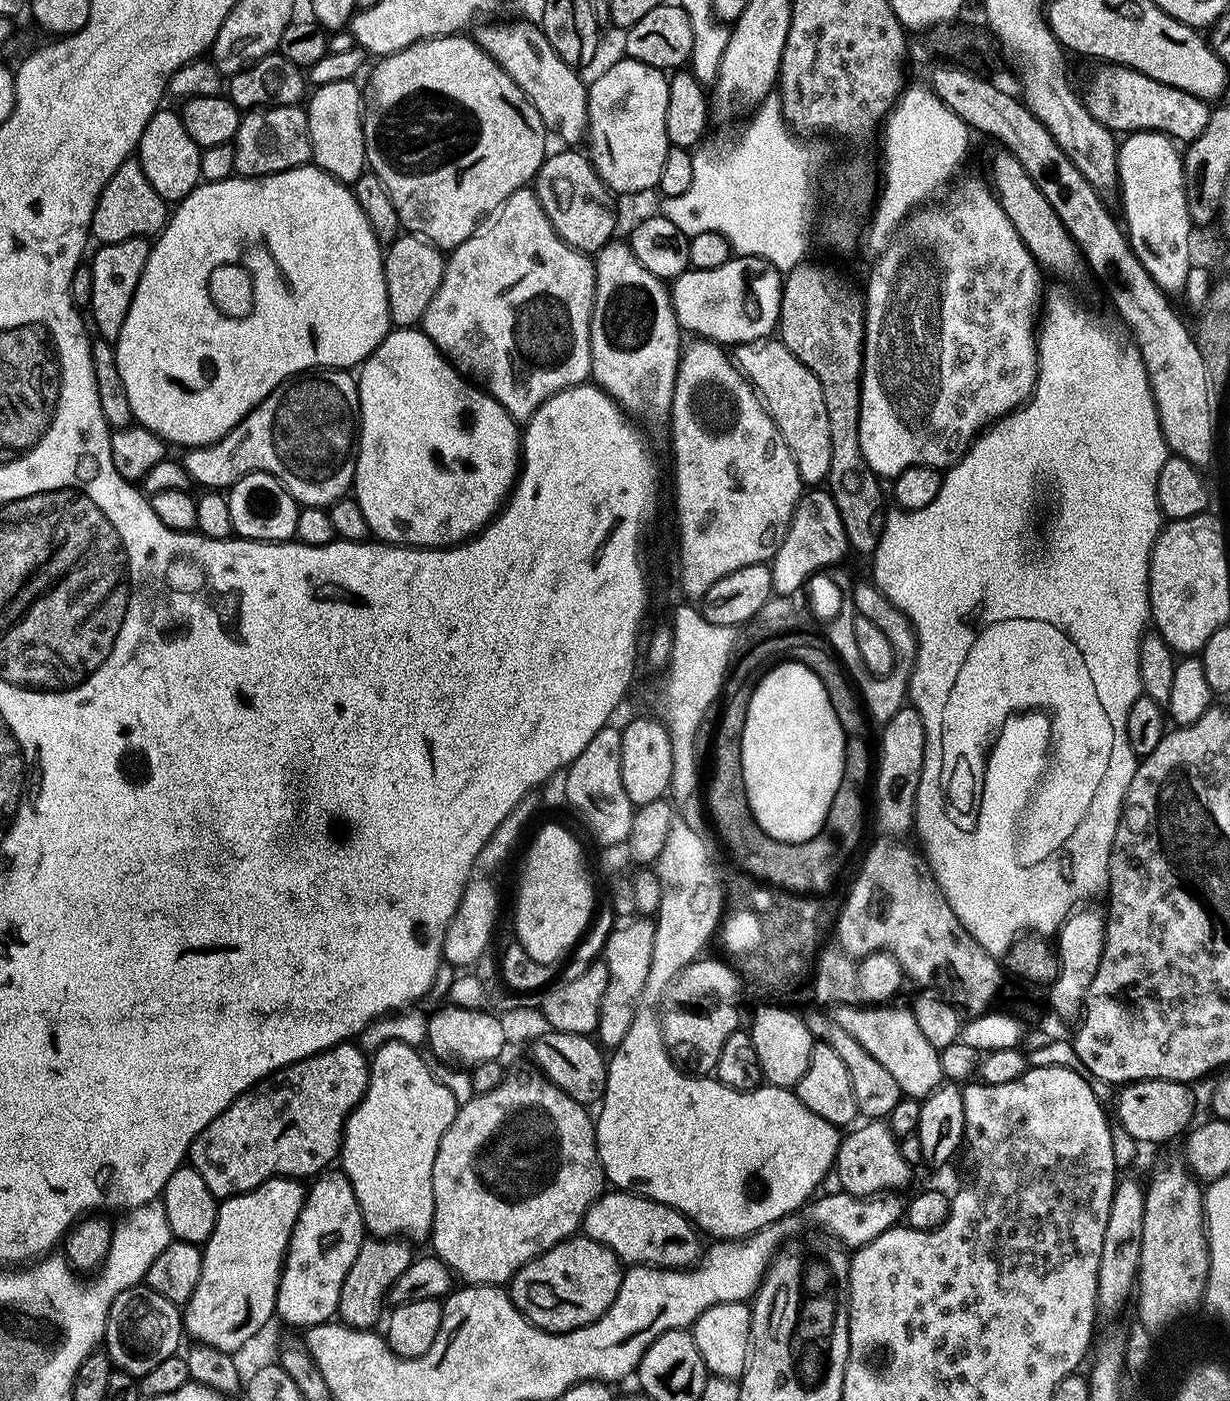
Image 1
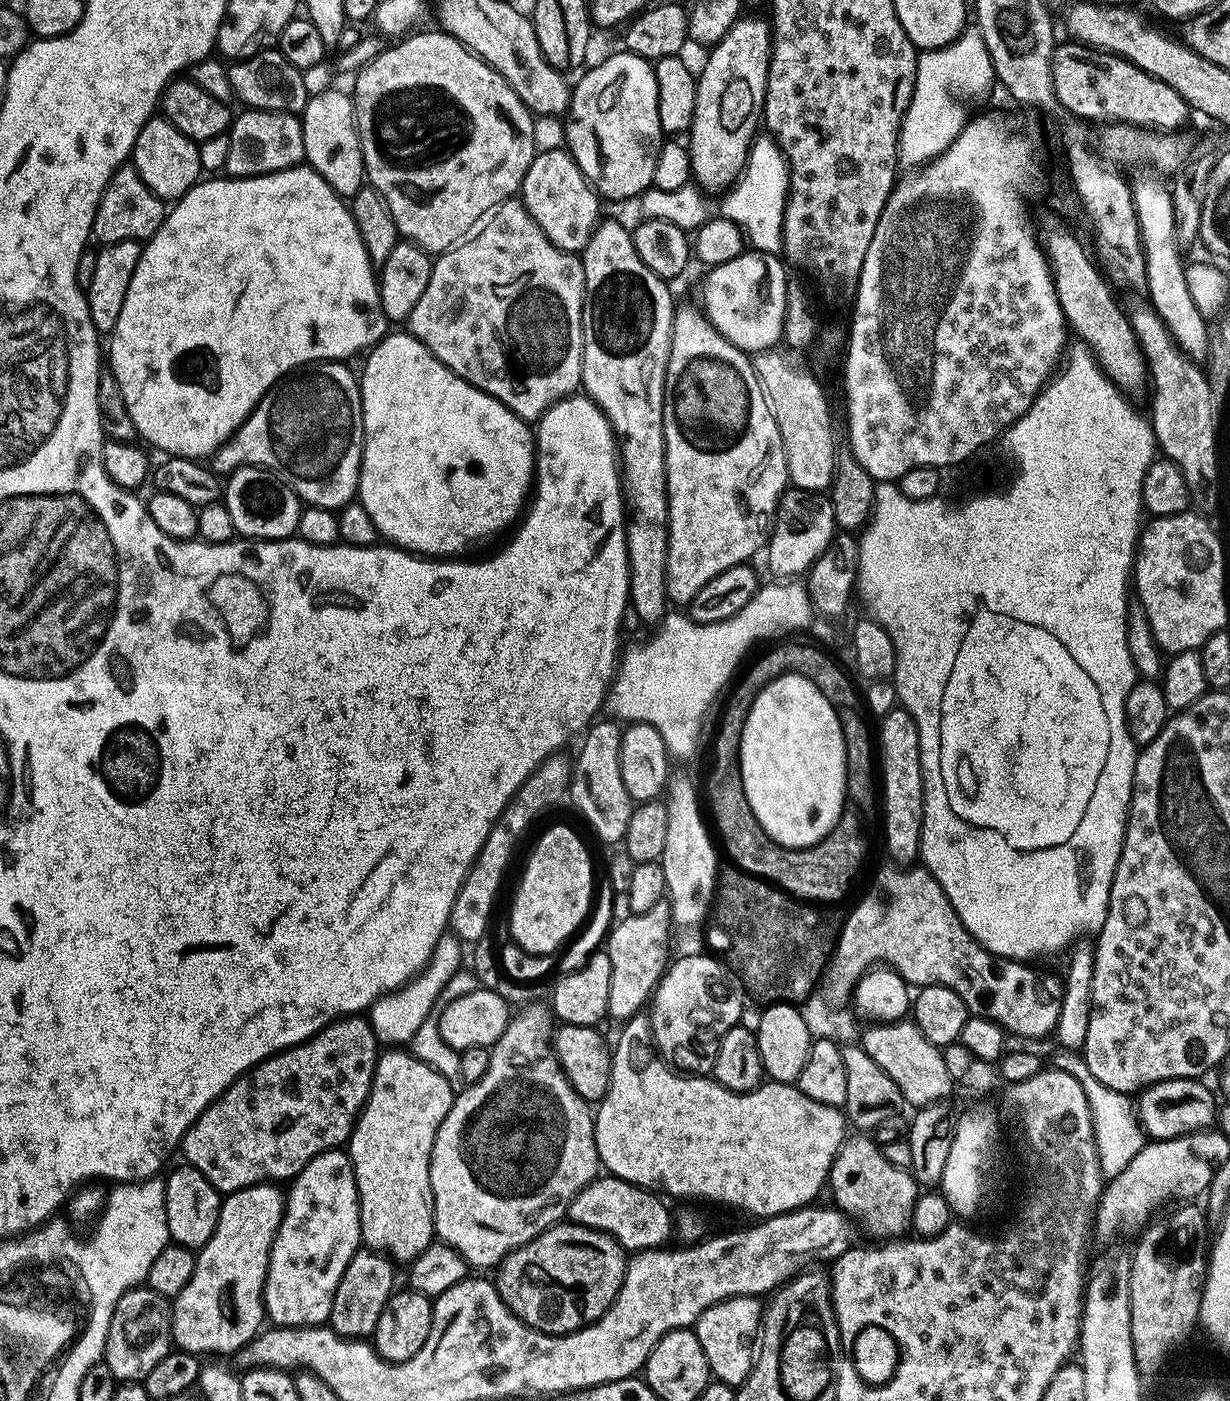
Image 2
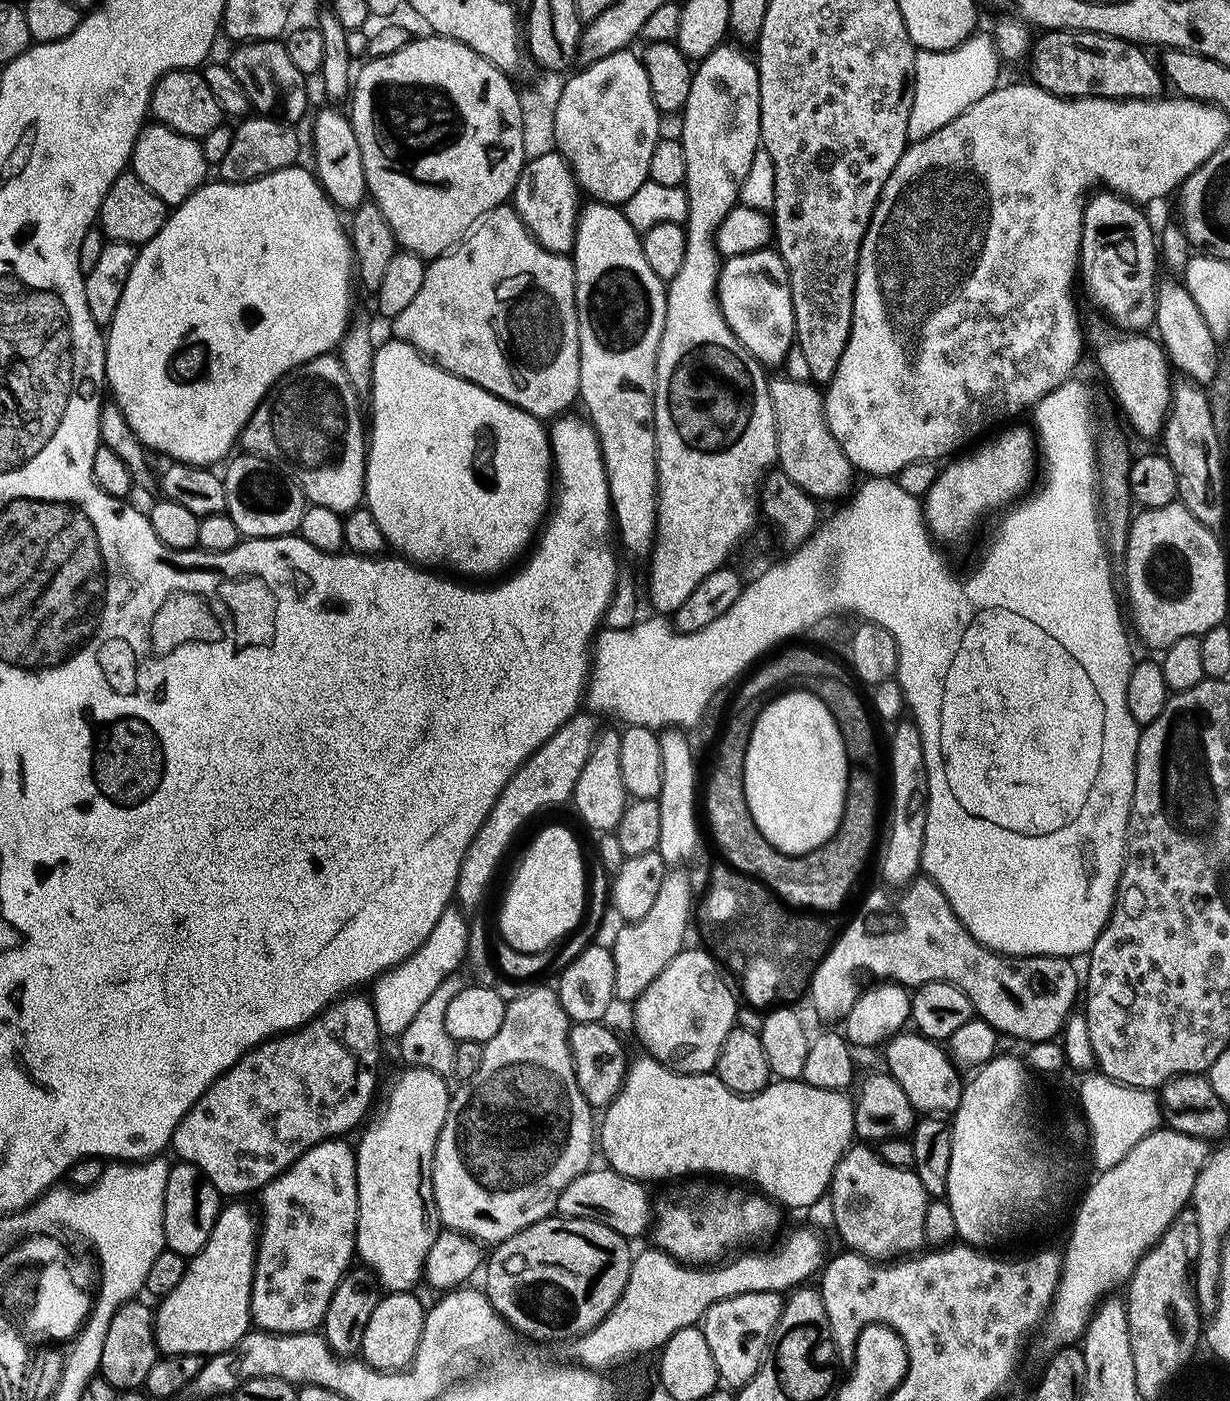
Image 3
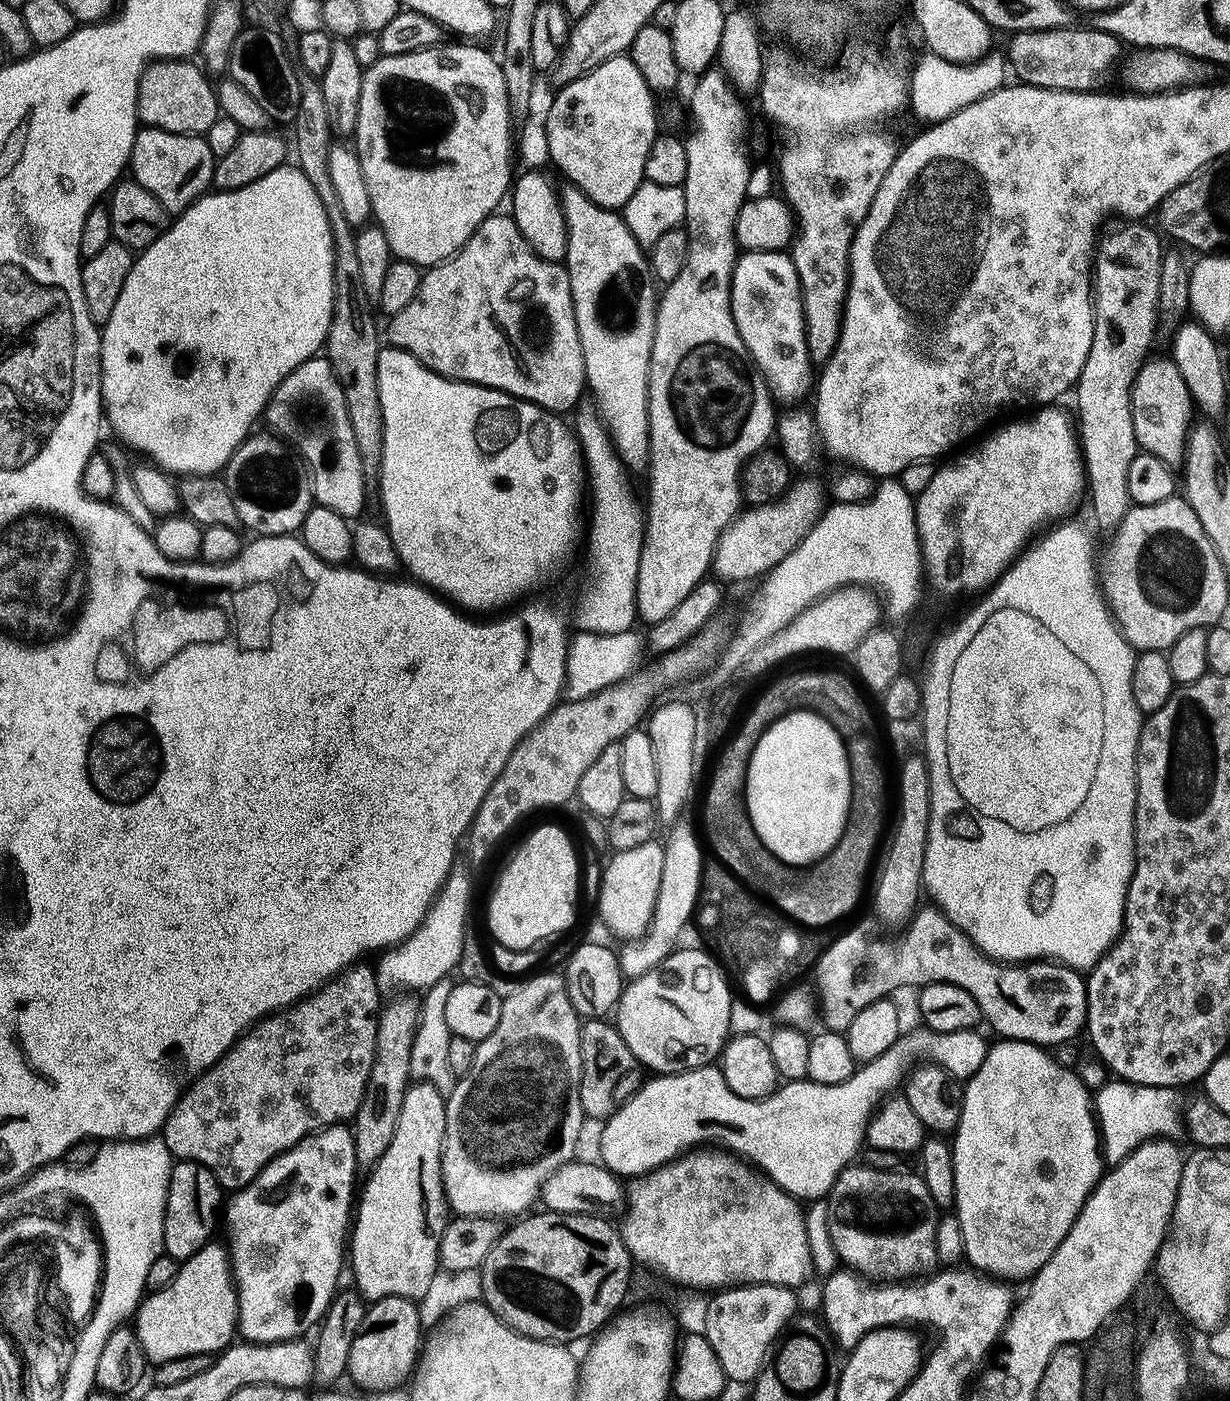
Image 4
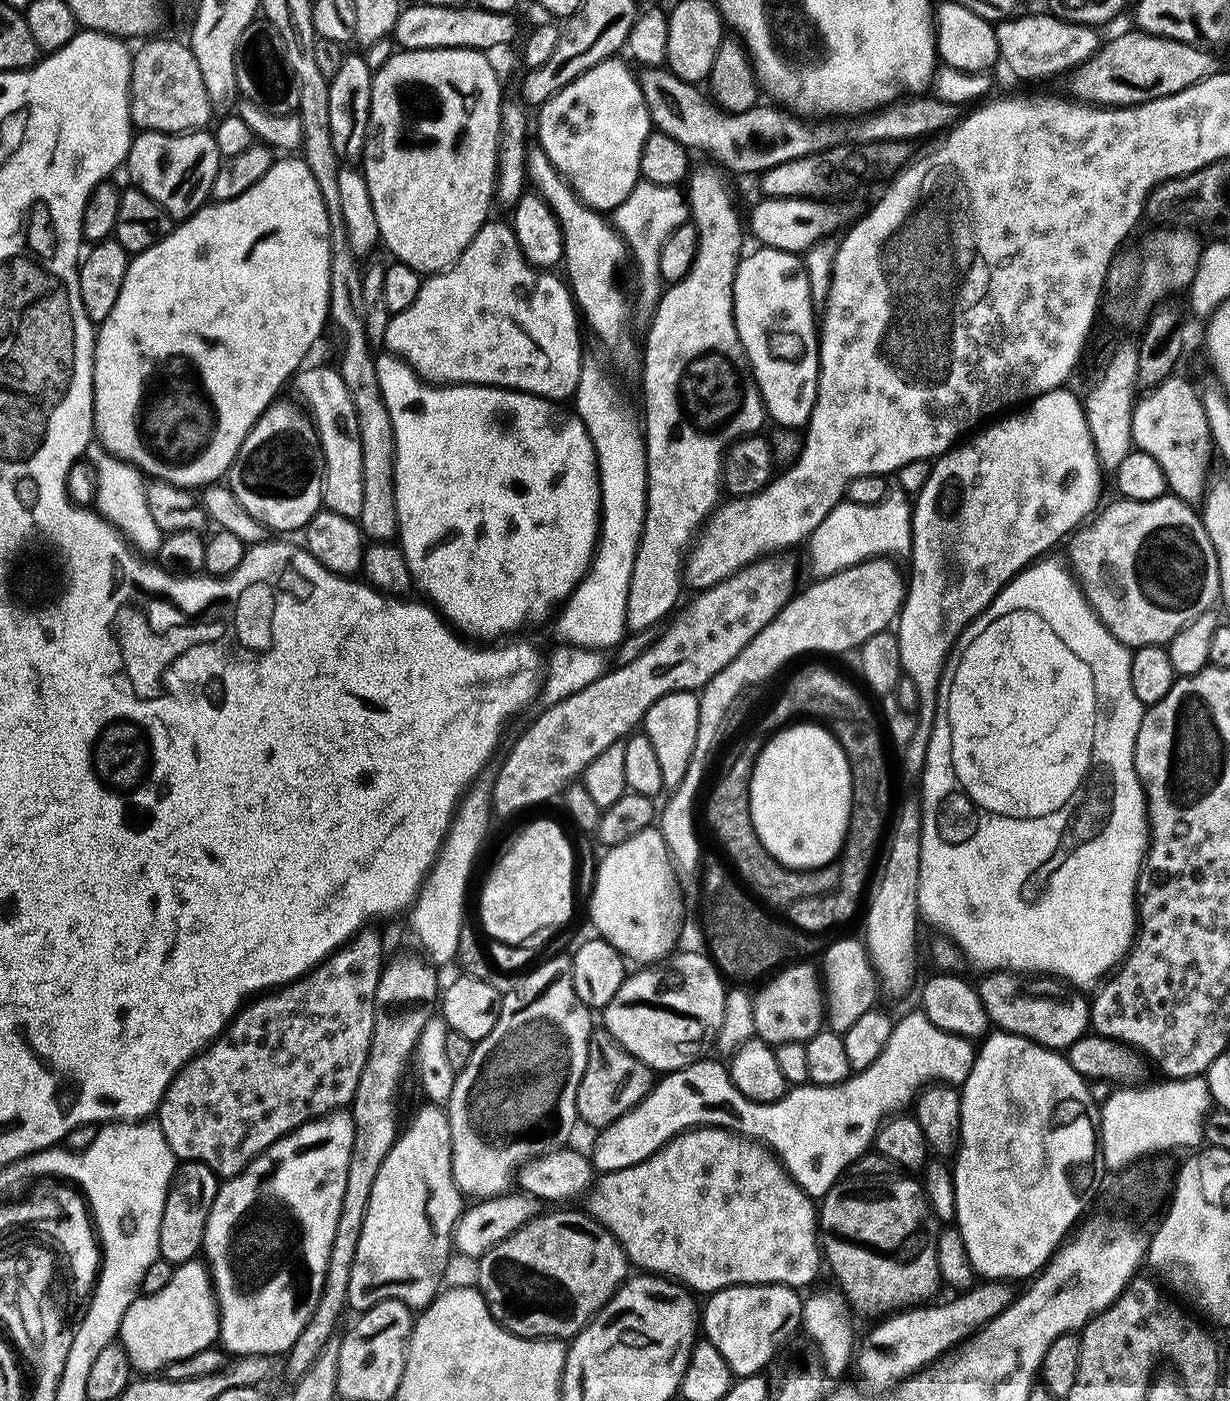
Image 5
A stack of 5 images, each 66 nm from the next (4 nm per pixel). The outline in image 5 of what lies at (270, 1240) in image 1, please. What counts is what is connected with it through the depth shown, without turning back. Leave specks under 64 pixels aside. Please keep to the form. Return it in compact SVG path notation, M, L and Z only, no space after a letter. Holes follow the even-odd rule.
M203 1259L187 1260L172 1269L172 1277L157 1293L137 1296L126 1310L120 1323L118 1343L124 1347L133 1369L140 1374L160 1374L170 1362L190 1358L202 1350L213 1347L220 1339L220 1309L216 1306L216 1292L212 1288L212 1276Z

